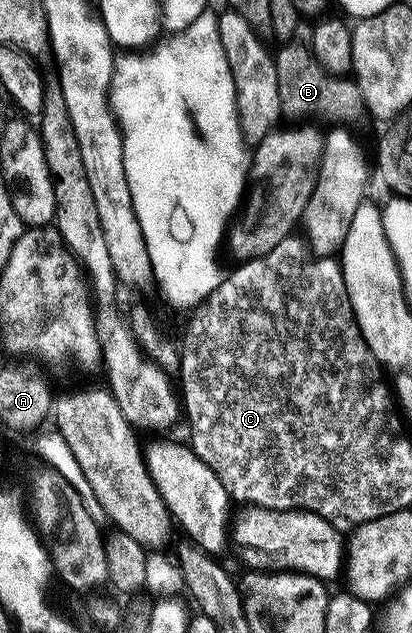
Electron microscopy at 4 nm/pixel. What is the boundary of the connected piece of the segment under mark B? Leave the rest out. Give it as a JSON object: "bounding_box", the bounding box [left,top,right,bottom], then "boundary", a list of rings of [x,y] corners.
{"bounding_box":[275,43,366,123],"boundary":[[[285,43],[280,46],[281,50],[275,53],[275,75],[279,75],[279,103],[282,114],[288,117],[305,117],[301,119],[313,119],[318,117],[321,121],[333,121],[329,123],[349,123],[345,121],[357,121],[366,112],[365,100],[359,91],[356,80],[348,76],[334,77],[313,58],[313,51],[308,44]]]}

